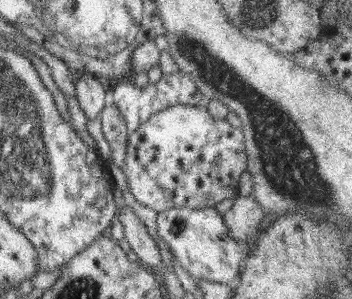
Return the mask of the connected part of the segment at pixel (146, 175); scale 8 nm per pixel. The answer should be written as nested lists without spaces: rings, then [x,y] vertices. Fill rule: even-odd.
[[[175,105],[160,110],[128,134],[123,174],[133,198],[158,213],[169,208],[205,209],[239,193],[239,178],[248,170],[248,154],[242,127],[216,119],[203,105]]]

